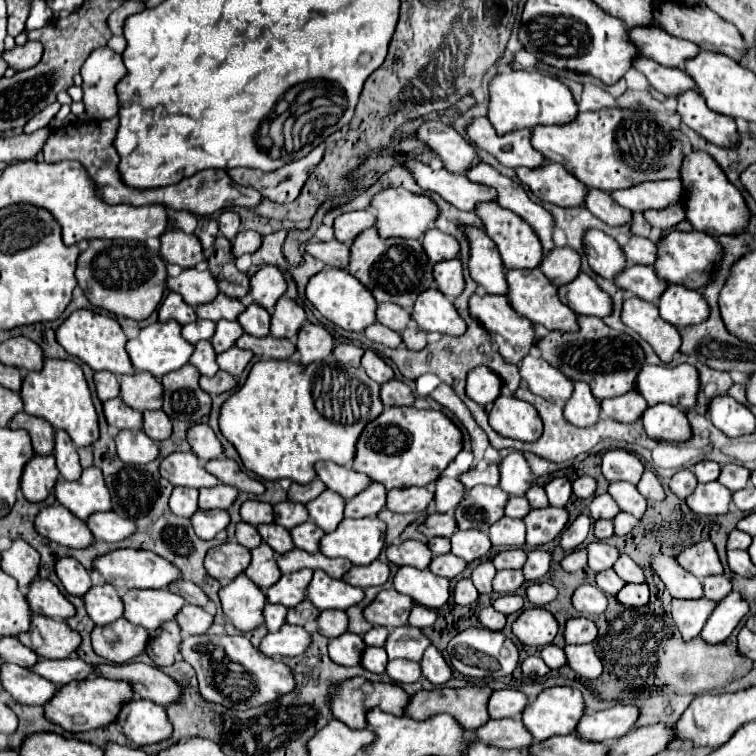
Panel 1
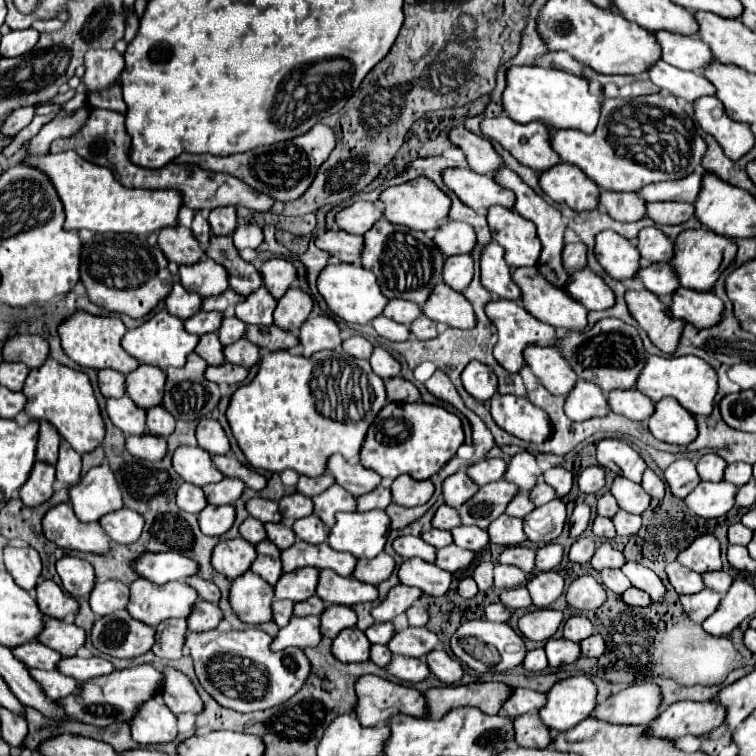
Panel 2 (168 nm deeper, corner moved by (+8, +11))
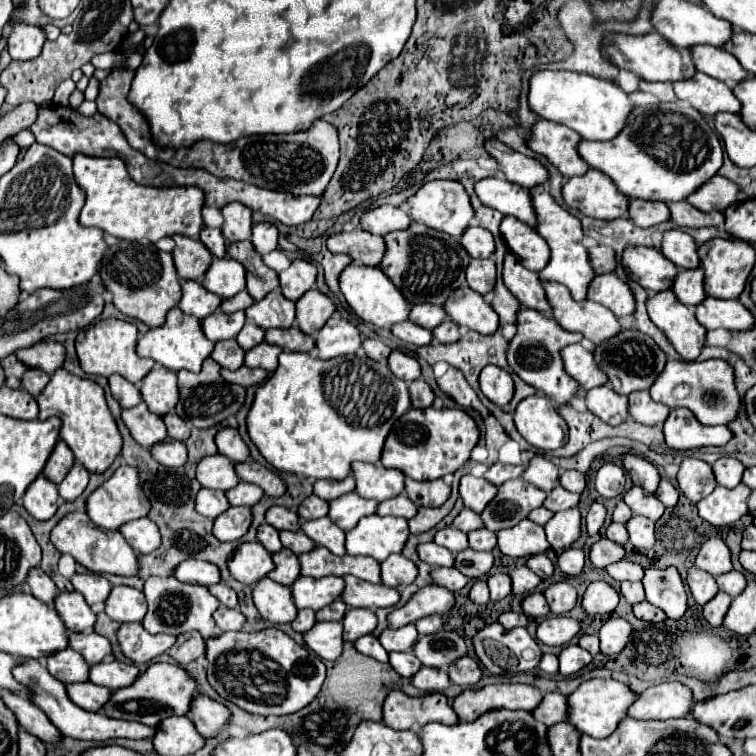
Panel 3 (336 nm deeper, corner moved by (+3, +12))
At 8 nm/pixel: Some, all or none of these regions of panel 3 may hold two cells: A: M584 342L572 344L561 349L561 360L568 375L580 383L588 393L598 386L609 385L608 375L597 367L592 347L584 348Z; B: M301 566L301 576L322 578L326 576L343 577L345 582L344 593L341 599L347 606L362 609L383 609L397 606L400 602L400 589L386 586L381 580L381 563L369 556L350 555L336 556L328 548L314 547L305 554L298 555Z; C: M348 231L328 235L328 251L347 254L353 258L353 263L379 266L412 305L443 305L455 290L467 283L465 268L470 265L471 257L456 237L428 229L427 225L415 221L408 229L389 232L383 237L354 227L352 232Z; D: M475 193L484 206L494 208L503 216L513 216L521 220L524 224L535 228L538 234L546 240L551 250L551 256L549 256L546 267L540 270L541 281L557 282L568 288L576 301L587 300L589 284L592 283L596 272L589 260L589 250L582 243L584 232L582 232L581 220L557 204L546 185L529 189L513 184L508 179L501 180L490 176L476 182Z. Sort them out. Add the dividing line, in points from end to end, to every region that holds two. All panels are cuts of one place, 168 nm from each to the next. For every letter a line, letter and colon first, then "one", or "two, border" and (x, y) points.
A: one
B: two, border (343, 577), (350, 574), (365, 581), (381, 583)
C: two, border (383, 236), (385, 248), (379, 263), (380, 266)
D: two, border (530, 189), (533, 207), (538, 220), (536, 228)

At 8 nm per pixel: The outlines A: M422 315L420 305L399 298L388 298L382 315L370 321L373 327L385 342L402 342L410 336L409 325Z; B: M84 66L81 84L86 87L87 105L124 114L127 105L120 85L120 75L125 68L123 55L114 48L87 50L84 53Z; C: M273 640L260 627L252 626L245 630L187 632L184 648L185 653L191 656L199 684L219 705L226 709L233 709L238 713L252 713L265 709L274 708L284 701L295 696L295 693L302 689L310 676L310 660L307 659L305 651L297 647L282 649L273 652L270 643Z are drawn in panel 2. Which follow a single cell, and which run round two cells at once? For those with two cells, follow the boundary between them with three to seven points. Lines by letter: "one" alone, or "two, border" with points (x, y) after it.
A: two, border (381, 315), (394, 320), (407, 326)
B: two, border (119, 80), (99, 92), (87, 95)
C: one

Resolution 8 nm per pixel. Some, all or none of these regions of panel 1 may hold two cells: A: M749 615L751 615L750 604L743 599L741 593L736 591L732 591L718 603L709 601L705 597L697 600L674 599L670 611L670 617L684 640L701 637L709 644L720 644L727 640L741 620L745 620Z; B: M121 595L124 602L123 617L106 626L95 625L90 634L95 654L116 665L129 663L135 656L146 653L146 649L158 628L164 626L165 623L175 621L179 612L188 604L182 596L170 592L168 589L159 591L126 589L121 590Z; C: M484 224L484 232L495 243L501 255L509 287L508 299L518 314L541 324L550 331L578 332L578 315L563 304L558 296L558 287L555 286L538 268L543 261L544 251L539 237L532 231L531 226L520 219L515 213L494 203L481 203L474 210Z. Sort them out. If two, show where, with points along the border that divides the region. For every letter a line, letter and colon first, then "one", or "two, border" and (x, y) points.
A: two, border (717, 603), (704, 623), (700, 636)
B: two, border (123, 617), (133, 624), (144, 627), (153, 634)
C: two, border (537, 267), (531, 269), (515, 268), (506, 271)

